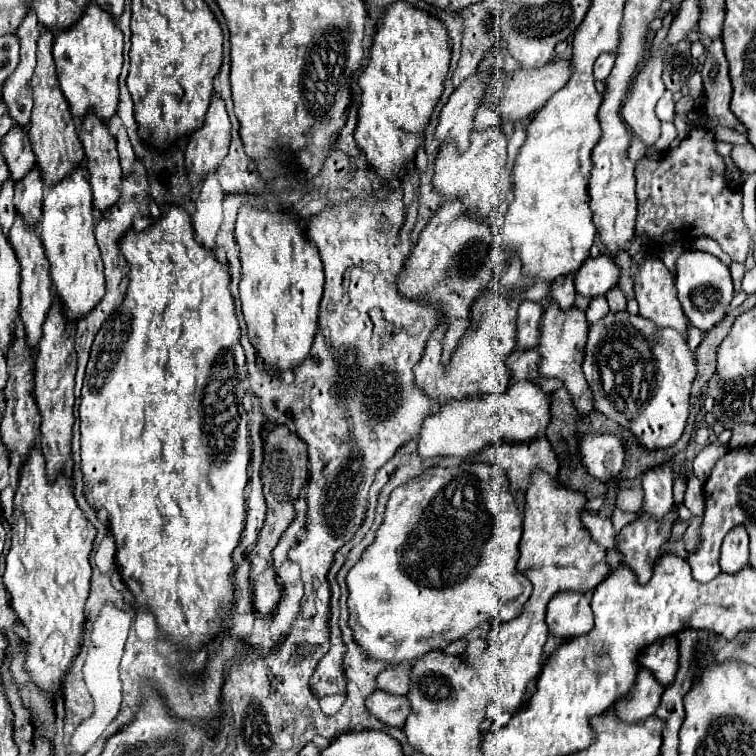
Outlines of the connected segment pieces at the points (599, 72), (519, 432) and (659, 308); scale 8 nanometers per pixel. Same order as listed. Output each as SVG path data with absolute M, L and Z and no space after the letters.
M602 54L596 60L596 64L594 64L594 76L596 76L596 80L604 80L610 74L610 70L614 66L614 60L616 60L614 54Z
M518 380L502 394L478 394L478 396L468 396L468 398L462 398L462 400L446 402L440 408L440 412L436 412L436 414L432 414L424 420L424 426L422 426L422 432L420 432L418 452L422 454L424 460L434 458L438 454L466 458L474 452L480 452L484 446L488 446L496 440L528 442L528 440L534 440L534 438L542 438L548 424L550 424L550 396L544 394L542 388L536 382Z
M646 256L644 262L638 266L638 272L632 278L632 282L634 282L634 296L640 304L640 316L646 316L660 328L670 326L670 328L676 328L678 332L686 332L688 320L686 320L686 314L682 312L682 306L678 302L674 274L666 268L666 264L658 256Z

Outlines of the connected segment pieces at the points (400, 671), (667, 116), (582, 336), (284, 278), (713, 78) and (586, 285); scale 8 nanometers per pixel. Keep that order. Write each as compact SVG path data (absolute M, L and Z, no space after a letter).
M398 664L394 668L390 666L378 676L380 690L394 692L394 694L406 694L408 686L410 686L410 666L408 664Z
M666 90L664 96L660 98L658 106L656 106L656 114L658 114L658 118L660 118L662 122L674 120L674 104L676 104L676 102L674 102L674 98L672 98L672 92Z
M552 302L542 316L542 336L540 336L540 344L536 348L542 354L542 360L540 360L540 366L538 366L540 374L544 374L548 378L560 378L564 382L564 386L568 388L568 392L572 394L574 404L578 404L578 408L592 410L592 396L590 396L590 388L586 386L584 376L580 376L580 374L574 376L572 374L572 372L582 372L586 338L588 338L586 314L582 310L578 310L576 306L572 306L568 310L562 310L558 304Z
M244 204L236 220L242 280L240 302L250 344L266 368L274 374L292 370L308 358L318 330L324 272L318 250L296 220L284 222L284 214L270 214Z
M714 38L706 50L706 62L702 70L704 80L704 112L718 124L734 128L738 122L736 116L730 112L730 98L732 98L732 84L728 78L728 60L724 56L722 38Z
M606 254L588 258L586 264L576 272L576 292L582 296L606 294L620 280L620 266Z

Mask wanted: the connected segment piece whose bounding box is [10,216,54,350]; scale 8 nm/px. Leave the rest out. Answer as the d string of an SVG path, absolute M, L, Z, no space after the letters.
M16 216L16 222L10 230L10 244L16 252L16 258L20 262L20 318L26 332L26 342L34 350L38 348L38 342L42 338L42 324L46 320L46 314L52 306L52 280L50 280L50 266L42 248L42 242L38 238L36 228L26 228L26 222L22 216Z

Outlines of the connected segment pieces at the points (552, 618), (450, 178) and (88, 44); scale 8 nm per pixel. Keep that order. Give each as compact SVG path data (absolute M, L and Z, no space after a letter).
M558 592L548 602L546 624L550 634L560 638L572 638L586 634L592 628L590 596L582 592Z
M490 126L486 130L474 130L470 136L470 146L466 152L458 152L454 142L446 140L440 146L440 154L436 158L436 174L434 186L442 192L442 200L450 200L454 196L464 196L466 208L476 212L482 218L488 218L498 202L502 202L512 190L514 180L512 172L506 168L506 148L510 136L502 126Z
M94 2L88 4L82 18L68 30L60 30L54 40L54 62L60 90L66 96L74 118L88 112L108 122L118 110L118 76L122 70L122 32L110 14L102 12Z

